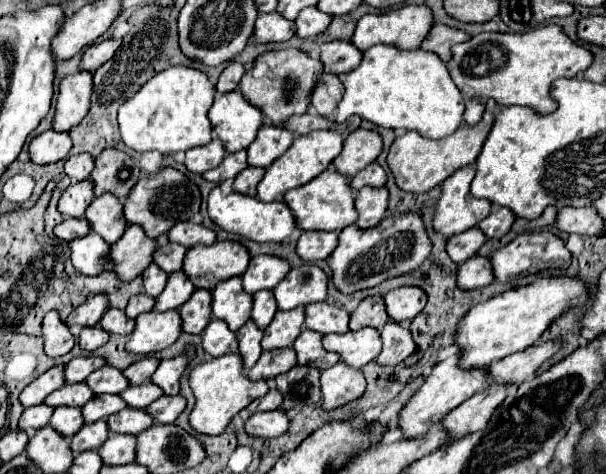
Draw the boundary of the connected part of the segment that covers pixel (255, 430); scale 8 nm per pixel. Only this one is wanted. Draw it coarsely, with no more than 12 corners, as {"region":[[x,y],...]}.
{"region":[[256,412],[246,420],[246,432],[276,438],[290,426],[288,414]]}

